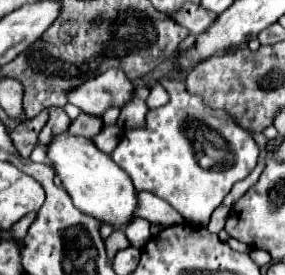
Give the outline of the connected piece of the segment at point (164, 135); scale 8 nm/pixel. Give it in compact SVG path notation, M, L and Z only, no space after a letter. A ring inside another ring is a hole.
M182 76L160 78L160 84L168 92L170 102L148 110L146 124L142 128L122 132L122 138L110 158L128 172L136 190L152 192L154 196L166 200L184 220L206 226L212 212L222 204L232 186L256 168L258 144L254 142L252 132L242 128L228 112L216 112L204 104L202 96L190 94ZM210 130L222 136L228 144L232 154L232 164L228 168L202 168L198 162L192 136L210 136Z

